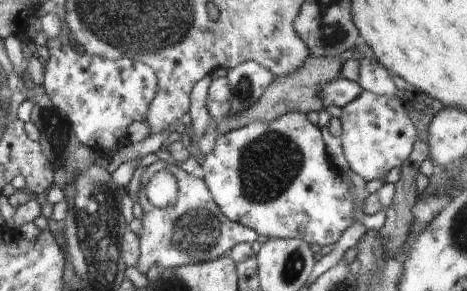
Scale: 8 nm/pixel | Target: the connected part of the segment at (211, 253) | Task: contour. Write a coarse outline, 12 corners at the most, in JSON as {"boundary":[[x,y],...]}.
{"boundary":[[162,160],[173,206],[143,209],[136,268],[175,270],[215,260],[259,233],[229,220],[196,173]]}

